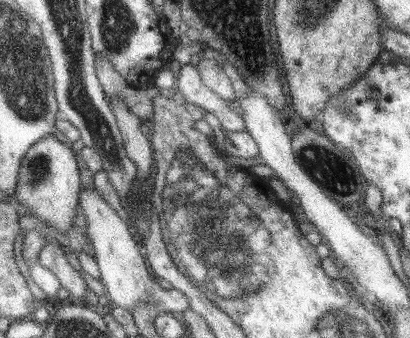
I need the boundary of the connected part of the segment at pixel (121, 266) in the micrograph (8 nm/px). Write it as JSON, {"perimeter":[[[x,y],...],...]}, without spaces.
{"perimeter":[[[83,188],[78,195],[78,206],[81,208],[86,226],[84,233],[93,249],[94,260],[100,271],[100,283],[111,306],[119,307],[131,313],[139,302],[155,305],[158,313],[175,313],[189,308],[188,299],[176,289],[162,289],[153,282],[153,274],[149,271],[145,256],[139,242],[133,239],[129,226],[121,220],[117,213],[101,198],[96,188]]]}

